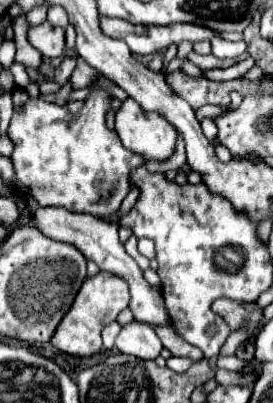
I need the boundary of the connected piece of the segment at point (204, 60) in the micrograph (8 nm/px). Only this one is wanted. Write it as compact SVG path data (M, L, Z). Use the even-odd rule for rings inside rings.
M190 51L190 53L186 55L186 59L188 59L188 61L192 61L194 65L198 65L200 69L228 67L228 65L234 65L234 63L238 63L238 61L246 59L246 57L248 57L248 53L244 53L244 55L242 55L242 57L238 57L238 59L216 59L214 55L198 55L196 51Z

